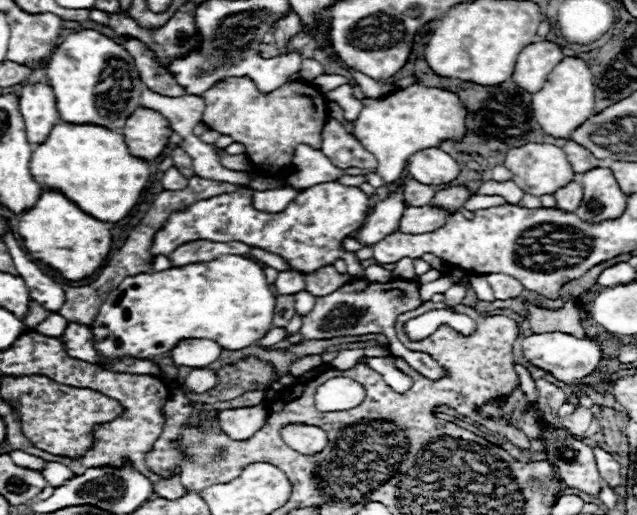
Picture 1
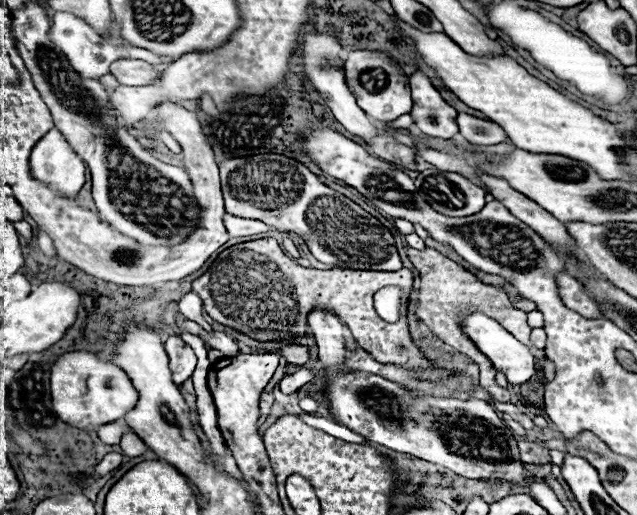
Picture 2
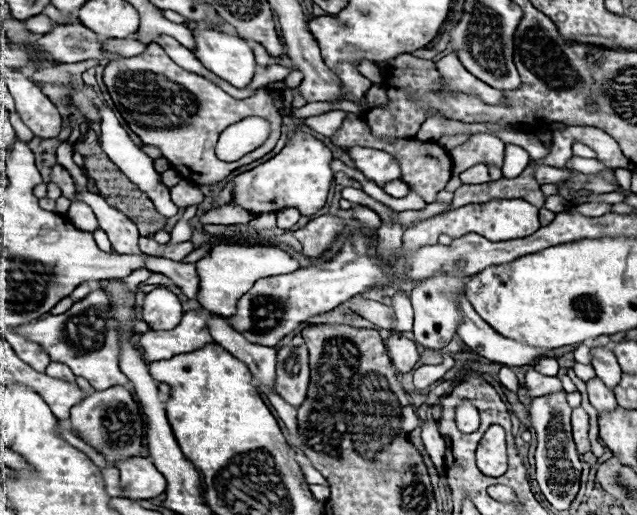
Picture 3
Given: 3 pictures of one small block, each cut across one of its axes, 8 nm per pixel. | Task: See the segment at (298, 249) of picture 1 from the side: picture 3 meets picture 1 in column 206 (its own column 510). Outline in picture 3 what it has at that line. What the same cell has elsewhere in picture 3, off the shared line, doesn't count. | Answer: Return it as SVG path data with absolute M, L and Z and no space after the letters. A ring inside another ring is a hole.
M510 198L510 200L490 200L486 204L466 204L458 210L448 210L444 214L432 216L428 220L418 222L414 228L404 230L404 248L416 250L428 244L436 244L440 234L448 234L452 238L460 238L468 232L476 232L492 242L500 240L516 240L516 238L526 238L534 234L540 228L538 222L538 208L532 206L530 202L522 198Z

